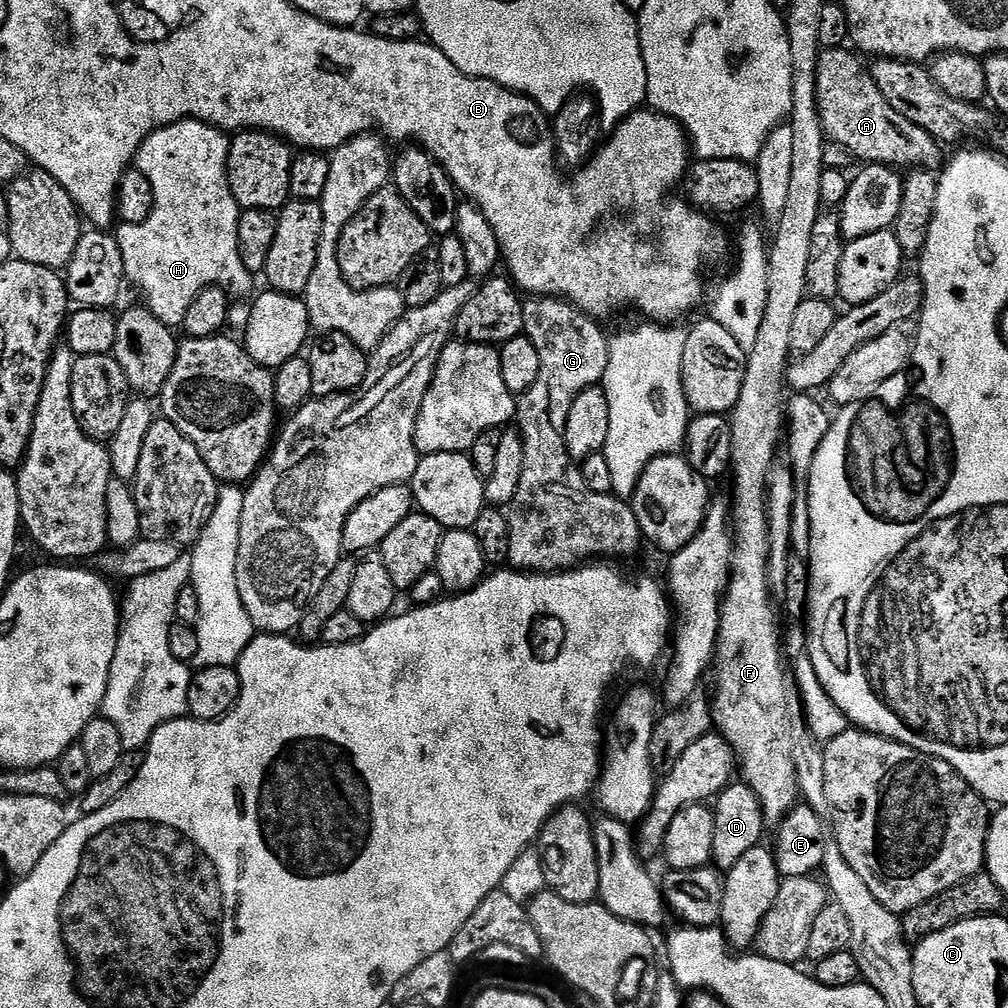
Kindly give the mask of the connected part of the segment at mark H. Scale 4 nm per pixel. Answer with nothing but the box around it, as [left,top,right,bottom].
[114,120,254,330]

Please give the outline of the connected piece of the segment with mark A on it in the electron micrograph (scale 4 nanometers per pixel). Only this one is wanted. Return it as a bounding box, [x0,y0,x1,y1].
[816,47,942,170]

